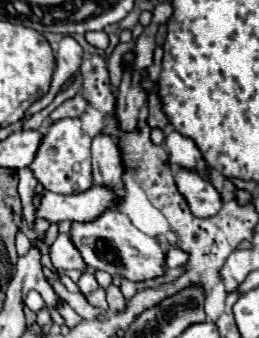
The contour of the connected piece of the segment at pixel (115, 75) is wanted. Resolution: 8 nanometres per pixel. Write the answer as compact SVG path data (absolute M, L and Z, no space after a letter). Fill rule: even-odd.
M135 41L128 44L119 43L107 59L110 82L113 87L118 87L122 79L122 56L134 47Z

